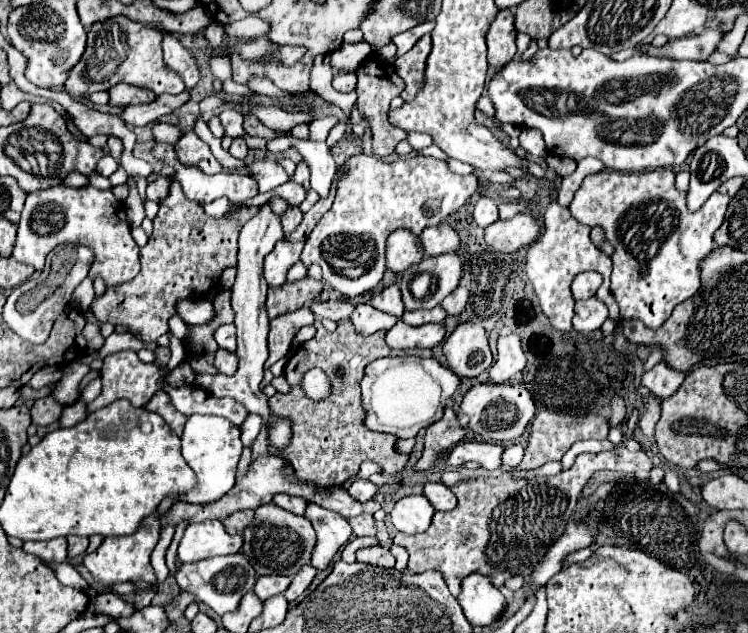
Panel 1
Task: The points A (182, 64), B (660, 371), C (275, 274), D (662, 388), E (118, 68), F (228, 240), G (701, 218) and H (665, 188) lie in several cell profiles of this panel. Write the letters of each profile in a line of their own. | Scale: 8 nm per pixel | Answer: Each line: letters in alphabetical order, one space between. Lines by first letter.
A
B D
C
E
F
G H

